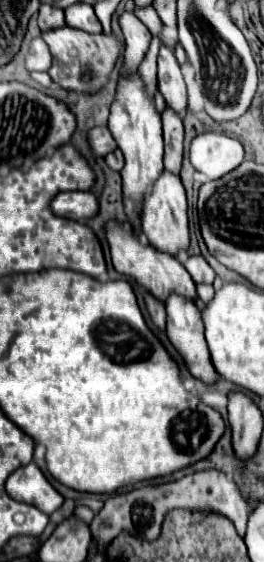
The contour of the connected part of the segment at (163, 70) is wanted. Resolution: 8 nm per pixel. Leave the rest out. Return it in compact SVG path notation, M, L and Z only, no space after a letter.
M162 45L158 53L158 87L166 99L166 105L170 105L176 113L184 115L186 83L182 79L174 51L168 45Z

